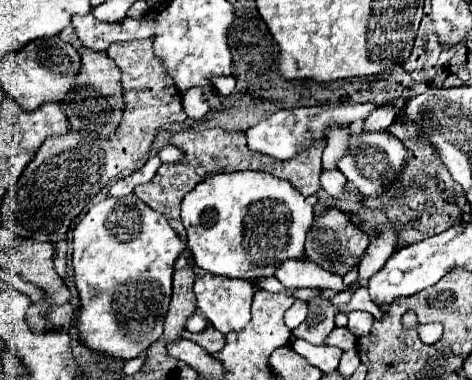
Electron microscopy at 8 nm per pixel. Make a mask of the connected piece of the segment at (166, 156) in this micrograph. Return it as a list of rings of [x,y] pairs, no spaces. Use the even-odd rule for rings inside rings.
[[[166,146],[166,148],[162,148],[158,156],[160,156],[160,160],[162,160],[162,164],[174,164],[174,162],[180,162],[180,160],[184,158],[184,154],[182,154],[182,150],[178,150],[178,148],[170,148],[170,146]]]

